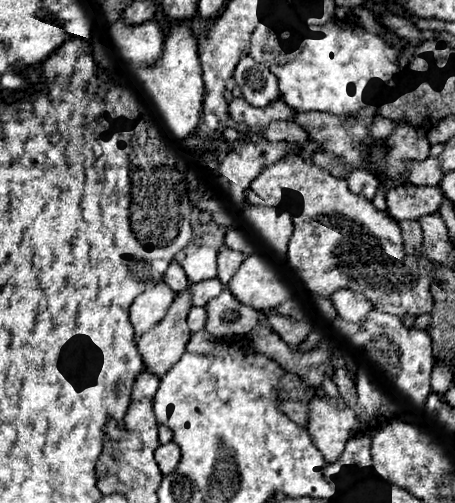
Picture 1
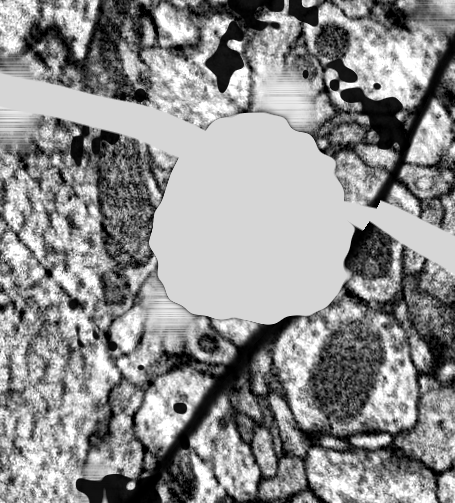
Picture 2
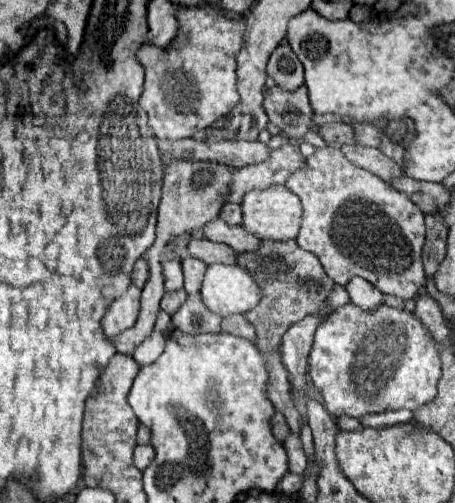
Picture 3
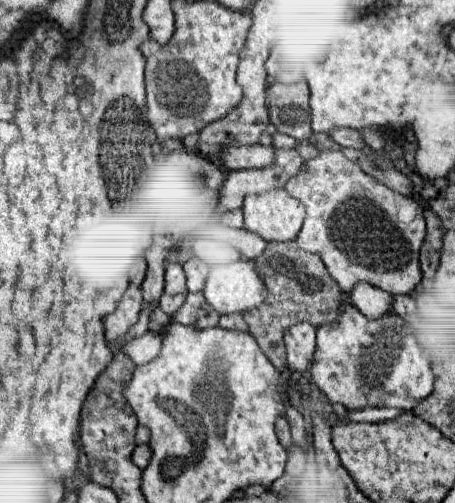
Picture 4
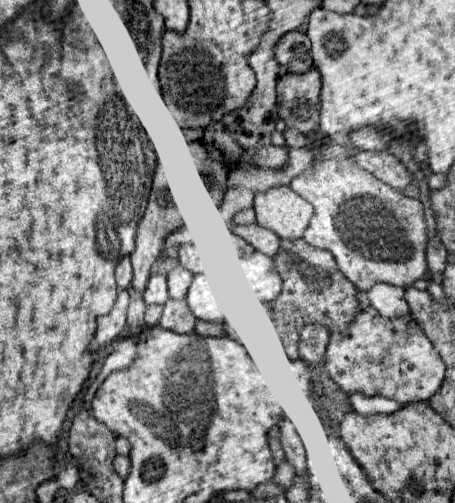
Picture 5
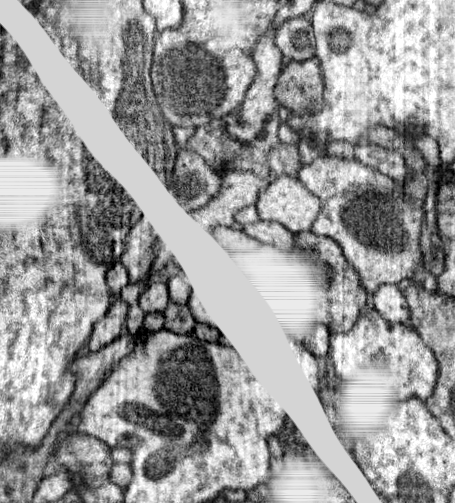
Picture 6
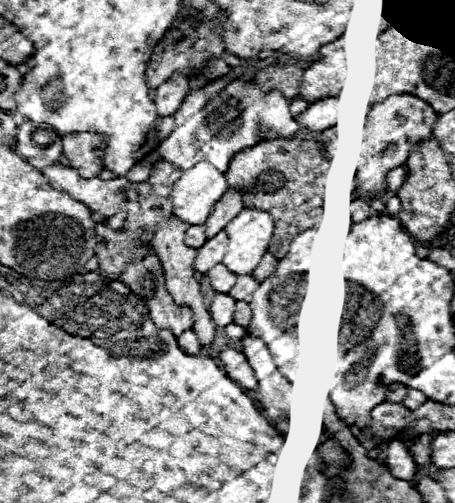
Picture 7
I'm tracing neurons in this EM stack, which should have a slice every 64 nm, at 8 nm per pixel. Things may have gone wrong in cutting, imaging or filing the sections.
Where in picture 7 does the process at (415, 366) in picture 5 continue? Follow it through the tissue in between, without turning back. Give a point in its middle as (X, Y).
(391, 130)

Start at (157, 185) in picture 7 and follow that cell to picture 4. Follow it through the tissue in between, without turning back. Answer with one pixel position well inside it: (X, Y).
(234, 158)

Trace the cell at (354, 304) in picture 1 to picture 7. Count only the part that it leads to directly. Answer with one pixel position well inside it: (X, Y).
(323, 114)

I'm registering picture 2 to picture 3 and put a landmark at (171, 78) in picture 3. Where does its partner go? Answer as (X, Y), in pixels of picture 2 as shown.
(180, 76)

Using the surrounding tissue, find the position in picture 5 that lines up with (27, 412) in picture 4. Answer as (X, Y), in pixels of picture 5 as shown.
(19, 416)

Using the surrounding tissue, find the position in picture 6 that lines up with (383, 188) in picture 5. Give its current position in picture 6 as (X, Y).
(389, 181)

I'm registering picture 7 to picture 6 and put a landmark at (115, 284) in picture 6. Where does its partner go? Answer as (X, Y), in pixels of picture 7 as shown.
(198, 344)

